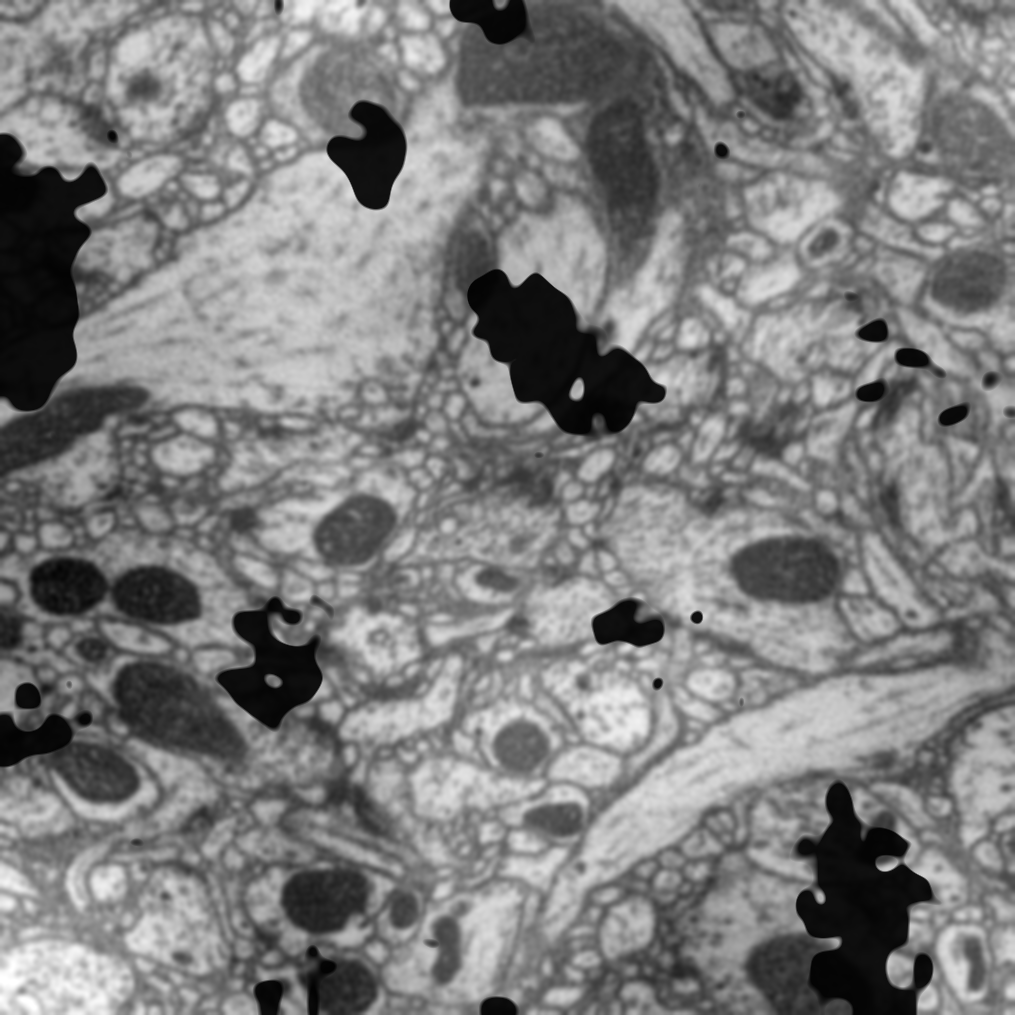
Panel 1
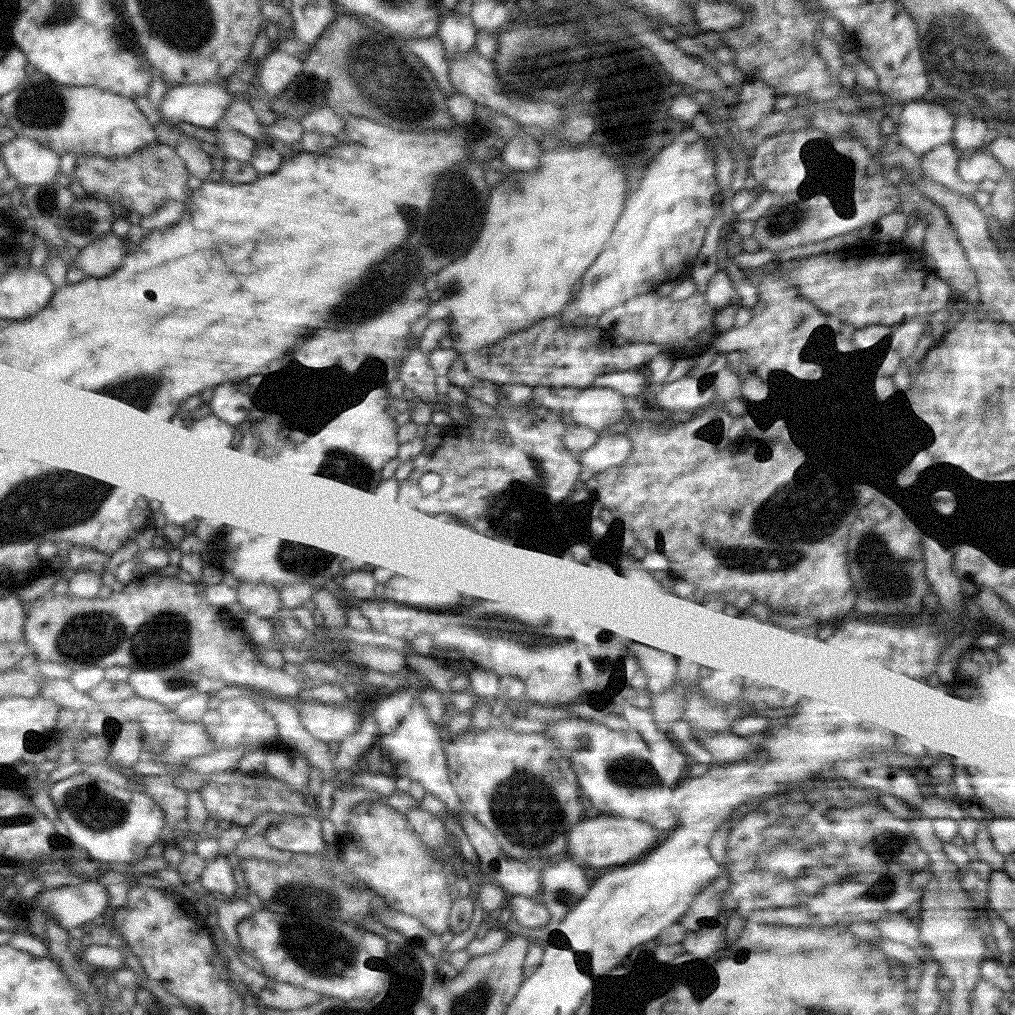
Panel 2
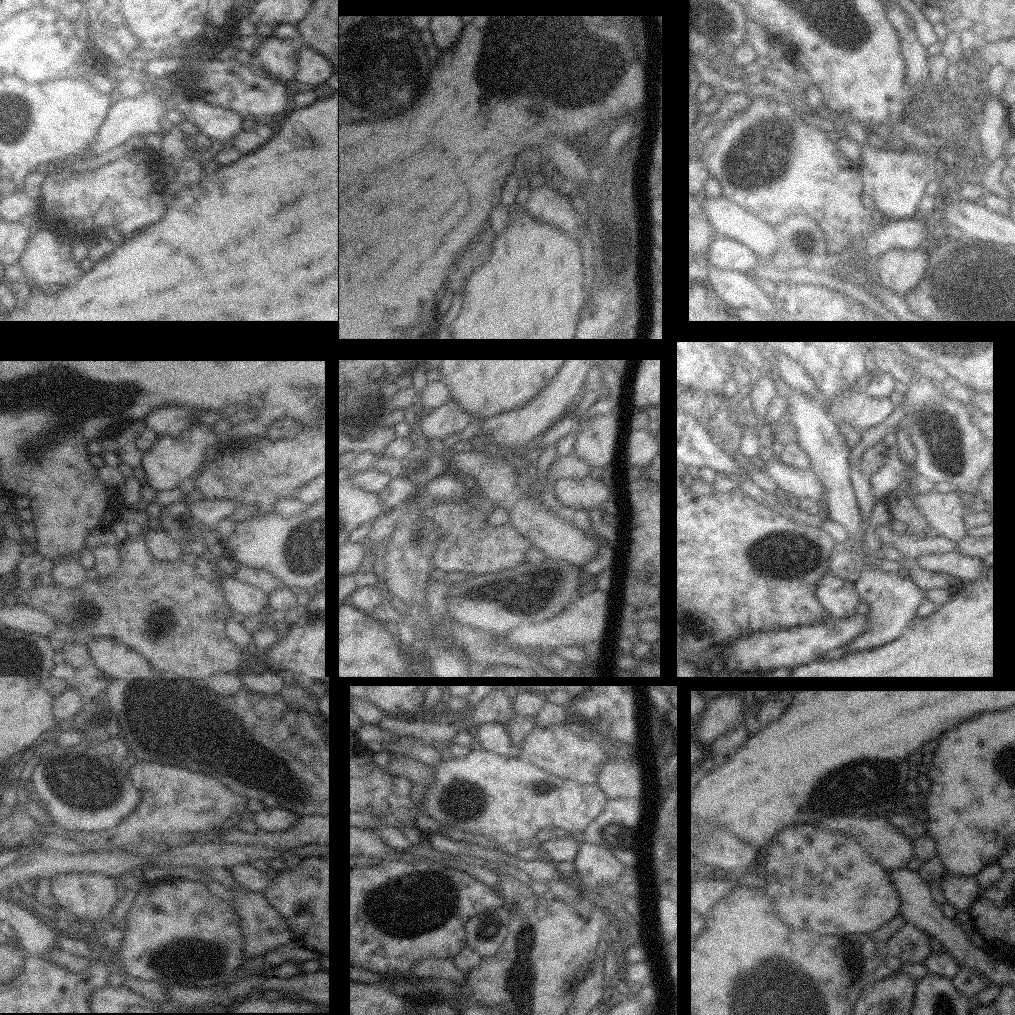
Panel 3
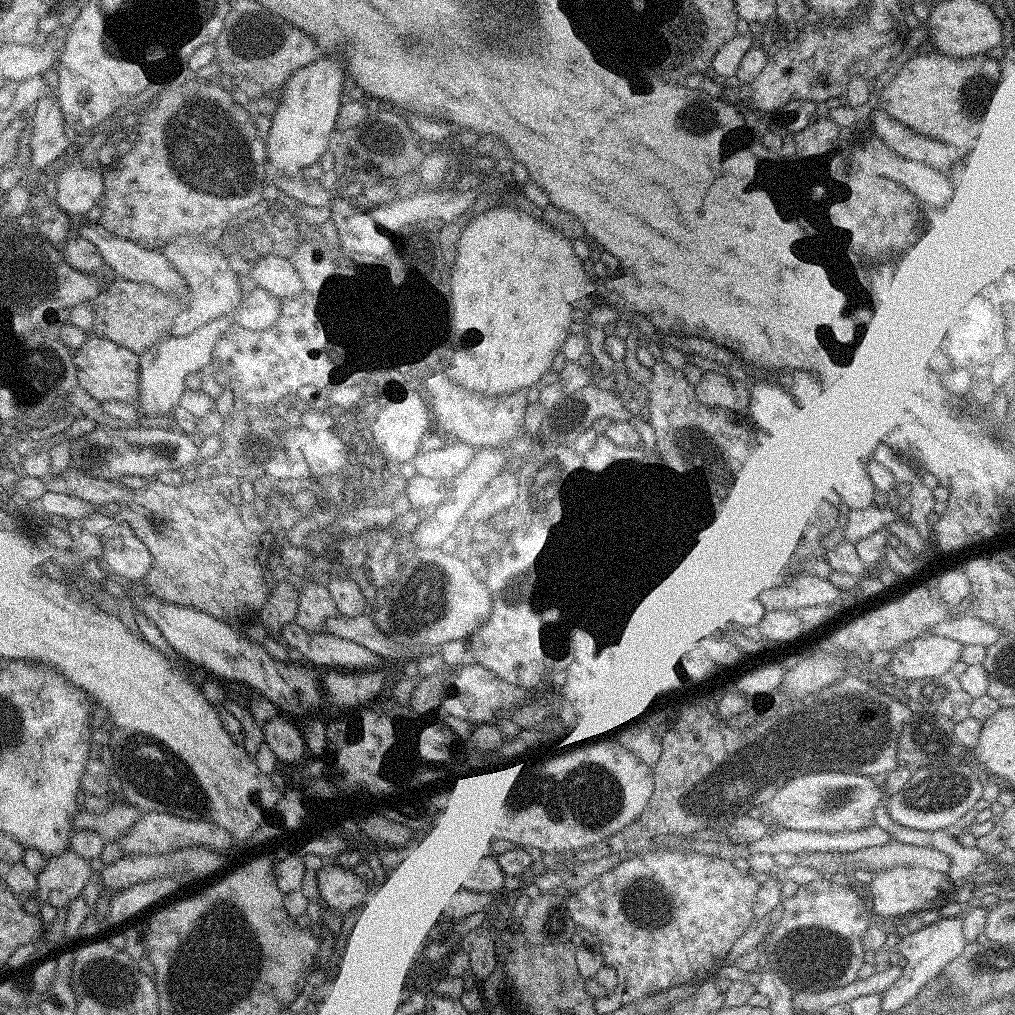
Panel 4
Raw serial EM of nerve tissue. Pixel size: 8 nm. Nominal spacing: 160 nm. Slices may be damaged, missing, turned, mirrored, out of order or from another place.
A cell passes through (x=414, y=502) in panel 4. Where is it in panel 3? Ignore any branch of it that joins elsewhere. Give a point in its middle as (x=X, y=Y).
(x=584, y=493)

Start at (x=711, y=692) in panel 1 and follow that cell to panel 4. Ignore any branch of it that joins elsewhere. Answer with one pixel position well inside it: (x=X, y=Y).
(x=286, y=741)

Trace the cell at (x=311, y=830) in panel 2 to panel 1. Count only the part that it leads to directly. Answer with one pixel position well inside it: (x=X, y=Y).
(x=268, y=812)

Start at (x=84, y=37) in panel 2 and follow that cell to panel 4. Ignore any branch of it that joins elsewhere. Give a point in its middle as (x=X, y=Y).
(x=961, y=27)

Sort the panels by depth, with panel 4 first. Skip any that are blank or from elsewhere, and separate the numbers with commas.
4, 3, 1, 2

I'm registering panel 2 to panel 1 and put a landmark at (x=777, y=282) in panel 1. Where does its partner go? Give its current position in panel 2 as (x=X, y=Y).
(x=797, y=230)

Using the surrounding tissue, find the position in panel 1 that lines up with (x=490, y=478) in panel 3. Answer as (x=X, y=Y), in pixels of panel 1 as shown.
(x=501, y=483)

